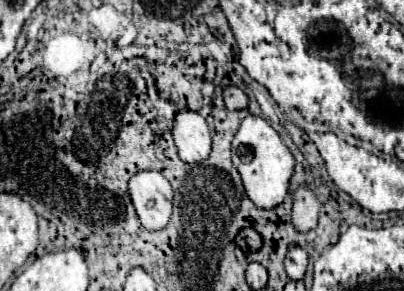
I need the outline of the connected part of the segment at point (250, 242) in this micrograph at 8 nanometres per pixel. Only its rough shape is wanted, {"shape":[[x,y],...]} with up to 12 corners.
{"shape":[[252,227],[236,235],[236,245],[246,253],[258,251],[262,239]]}

